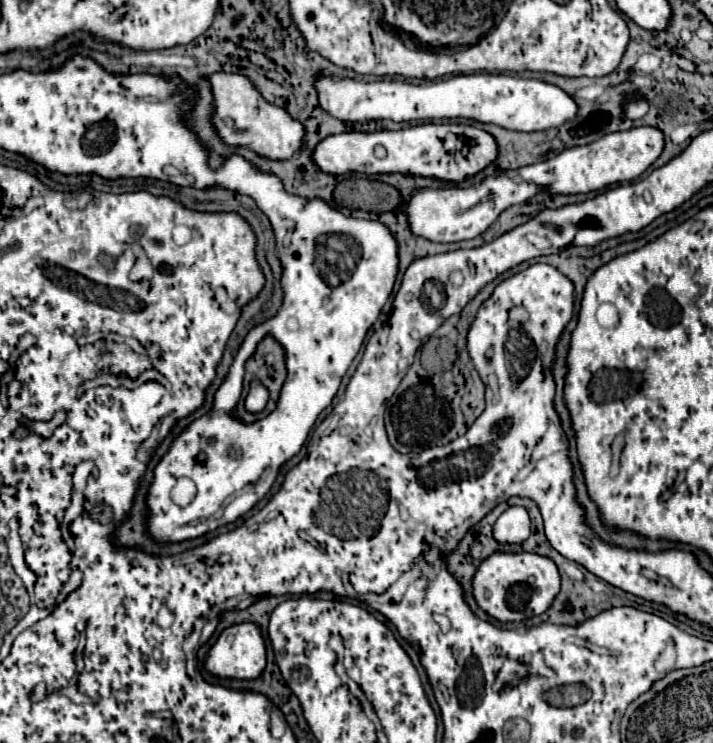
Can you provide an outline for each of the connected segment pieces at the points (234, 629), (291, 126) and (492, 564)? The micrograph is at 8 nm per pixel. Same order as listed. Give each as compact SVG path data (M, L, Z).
M237 624L221 632L205 668L221 678L257 678L265 668L265 644L257 624Z
M217 72L217 74L211 74L209 80L213 86L213 96L215 96L213 124L219 136L227 144L247 146L253 152L273 160L287 160L303 148L305 136L307 136L305 126L299 120L291 118L285 108L279 108L267 102L247 76Z
M495 552L479 566L473 578L477 604L499 622L521 622L543 614L561 590L561 574L555 562L535 552Z

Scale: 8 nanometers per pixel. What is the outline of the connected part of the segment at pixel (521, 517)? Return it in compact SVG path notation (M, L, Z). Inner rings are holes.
M523 506L507 508L493 526L493 536L501 544L523 542L529 538L529 534L531 534L531 518Z

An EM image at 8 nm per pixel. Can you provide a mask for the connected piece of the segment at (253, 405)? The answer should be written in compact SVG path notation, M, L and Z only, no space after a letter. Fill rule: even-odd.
M253 382L251 384L251 392L249 392L247 400L245 400L245 408L251 410L251 412L259 412L259 410L265 408L267 398L269 398L267 388L263 388L259 382Z

